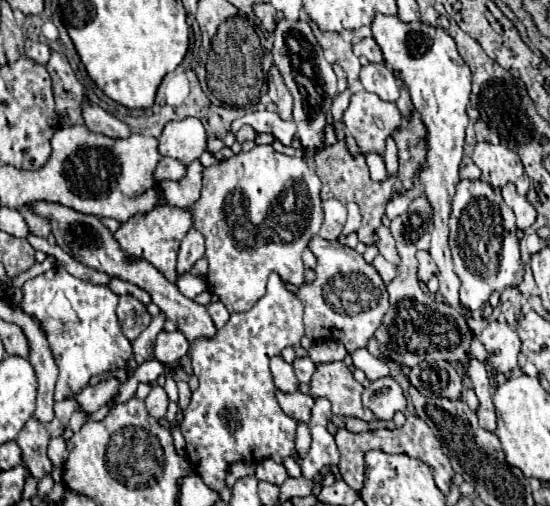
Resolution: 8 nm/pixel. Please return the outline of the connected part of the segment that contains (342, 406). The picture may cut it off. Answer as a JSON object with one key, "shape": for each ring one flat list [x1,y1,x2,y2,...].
{"shape":[[344,362,318,364,316,374,310,382,312,398,328,398,332,404,332,412,340,416,354,416,366,422,376,420,372,410,362,406,360,394,364,386,358,384]]}

